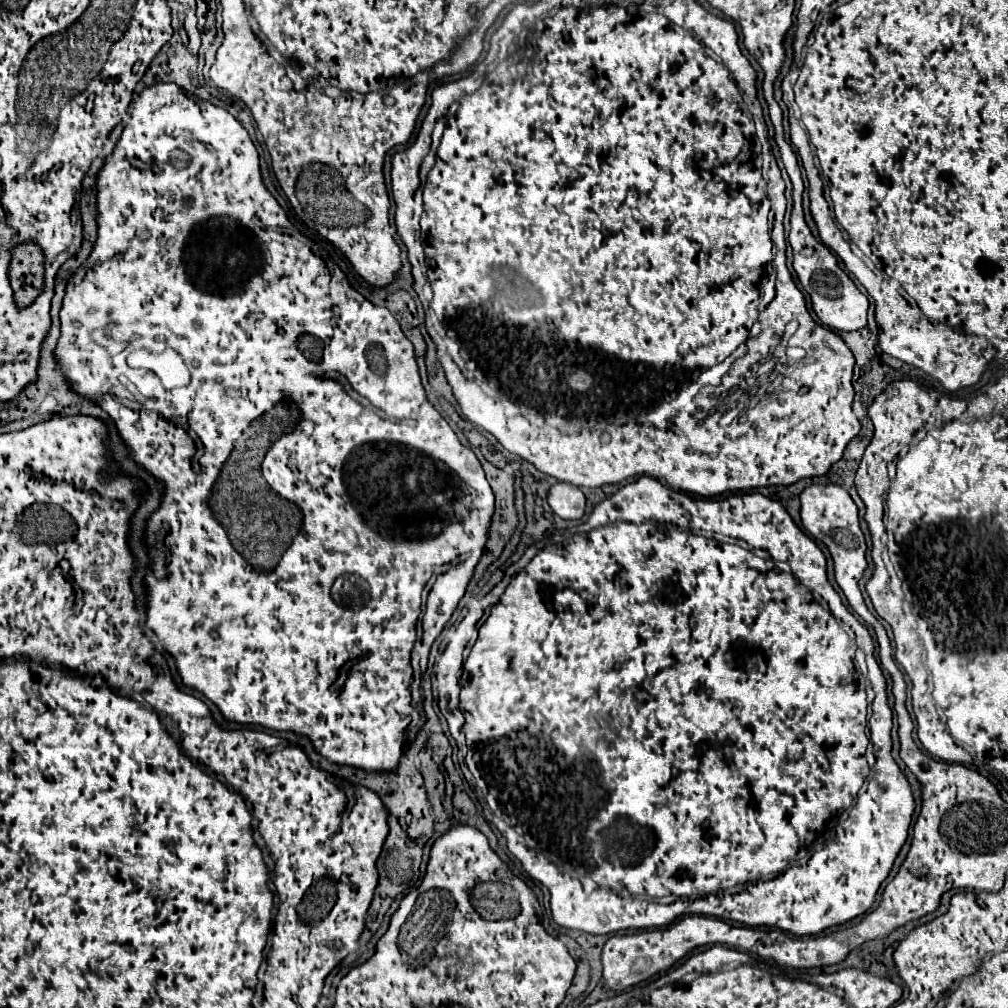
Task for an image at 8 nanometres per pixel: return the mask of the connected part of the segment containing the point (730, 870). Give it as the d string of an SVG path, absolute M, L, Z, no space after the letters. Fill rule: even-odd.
M642 476L642 478L640 478L640 480L636 480L636 482L632 482L632 484L634 484L634 488L640 488L640 490L638 490L638 492L636 492L636 490L632 490L632 492L622 492L622 488L620 488L620 490L618 490L618 492L616 492L616 494L614 494L614 496L612 496L612 498L608 498L608 500L604 500L604 502L602 502L602 504L600 504L600 506L598 506L598 508L596 508L596 510L594 510L594 512L592 512L592 516L590 516L590 518L588 518L588 522L586 522L586 524L580 524L580 526L576 526L576 528L570 528L570 530L556 530L556 532L554 532L554 534L552 534L552 536L550 536L550 538L552 538L552 540L550 540L550 542L546 542L546 546L544 546L544 548L542 548L542 550L540 550L540 552L538 552L538 547L537 547L537 546L536 546L536 545L535 545L535 544L533 544L533 545L531 545L531 546L529 546L529 547L528 547L528 548L527 548L527 550L526 550L526 551L525 551L525 553L524 553L524 555L523 555L523 556L522 556L522 557L521 557L521 558L520 558L520 559L519 559L519 560L518 560L518 561L517 561L517 562L516 562L516 563L514 563L514 564L513 564L513 565L511 565L511 566L510 566L510 567L508 567L508 568L507 568L507 569L506 569L506 570L505 570L505 571L506 571L506 575L505 575L505 576L504 576L504 580L502 580L502 582L500 582L500 583L498 583L498 584L497 584L497 585L496 585L496 586L495 586L495 587L494 587L494 588L493 588L493 589L492 589L492 590L491 590L491 591L490 591L490 592L488 592L488 594L486 594L486 596L484 596L484 598L483 598L483 599L482 599L482 600L480 600L480 602L477 602L477 601L478 601L478 600L476 600L476 599L472 599L472 598L470 598L470 602L469 602L469 603L465 603L465 606L466 606L466 608L467 608L467 611L468 611L468 613L467 613L467 614L466 614L466 615L462 615L462 616L463 616L463 618L462 618L462 620L461 620L461 622L454 622L454 623L455 623L455 626L454 626L454 628L455 628L455 630L454 630L454 632L448 632L448 633L447 633L447 634L446 634L446 636L442 636L442 637L443 637L443 640L442 640L442 642L441 642L441 643L448 643L448 648L446 648L446 650L444 650L444 652L443 652L443 653L442 653L442 652L440 652L440 655L439 655L439 657L438 657L438 659L437 659L437 660L436 660L436 661L435 661L435 664L434 664L434 673L435 673L435 674L436 674L436 682L438 682L438 706L440 706L440 712L442 712L442 714L444 714L444 718L446 718L446 722L448 722L448 728L450 728L450 734L452 734L452 738L454 738L454 740L456 740L456 744L457 744L457 747L458 747L458 759L459 759L459 764L460 764L460 766L461 766L461 767L460 767L460 769L461 769L461 771L462 771L462 773L463 773L463 774L464 774L464 777L465 777L465 779L466 779L466 780L467 780L467 781L470 781L470 782L471 782L471 781L472 781L472 782L473 782L473 781L474 781L474 778L476 778L476 786L478 786L478 788L480 788L480 790L482 790L482 792L484 792L484 798L486 798L486 802L488 802L488 806L490 806L490 810L492 810L492 812L494 812L494 816L498 816L498 818L502 818L502 820L504 820L504 822L506 822L506 824L508 824L508 826L512 826L512 828L522 828L522 834L524 834L524 838L526 838L526 844L528 844L528 848L526 848L526 850L510 850L510 852L512 852L512 854L514 854L514 856L516 856L516 858L518 858L518 860L520 860L520 862L522 862L522 868L524 868L524 870L526 870L526 874L528 874L528 876L530 876L530 878L534 878L534 880L538 880L538 882L542 882L542 884L544 884L544 886L548 886L548 890L550 890L550 910L552 910L552 918L554 918L554 922L556 922L556 924L560 924L560 926L566 926L566 928L574 928L574 930L582 930L582 932L588 932L588 934L612 934L612 932L618 932L618 930L626 930L626 928L652 928L652 926L654 926L654 928L660 928L660 926L666 926L666 924L670 924L670 922L672 922L672 920L674 920L674 918L678 918L678 916L684 916L684 914L702 914L702 916L714 916L714 918L720 918L720 920L730 920L730 922L740 922L740 924L744 924L744 926L754 926L754 928L756 928L756 926L770 926L770 928L778 928L778 930L782 930L782 932L788 932L788 934L794 934L794 936L814 936L814 934L820 934L820 932L824 932L824 930L826 930L826 928L830 928L830 926L840 926L840 924L844 924L844 922L848 922L848 920L852 920L852 918L856 918L856 916L860 916L860 914L864 914L864 912L866 912L866 910L868 910L868 908L870 908L870 906L872 906L872 904L874 904L874 898L876 898L876 892L878 892L878 888L880 888L880 884L882 884L882 880L884 880L884 878L886 878L886 876L888 876L888 872L890 872L890 868L892 868L892 864L894 864L894 858L896 858L896 856L898 856L898 852L900 852L900 848L902 848L902 844L904 844L904 842L906 842L906 836L908 836L908 826L910 826L910 820L912 820L912 812L914 812L914 798L912 798L912 792L910 792L910 784L908 784L908 780L906 780L906 778L904 778L904 774L902 774L902 772L900 772L900 768L898 768L898 764L896 764L896 762L894 762L894 758L892 758L892 756L890 756L890 750L892 750L892 740L890 740L890 728L892 728L892 712L890 712L890 706L888 706L888 696L886 696L886 680L884 680L884 676L882 676L882 670L880 670L880 666L878 666L878 664L876 664L876 658L874 658L874 646L872 646L872 638L870 638L870 634L868 634L868 630L866 630L866 628L864 628L864 626L862 626L862 624L860 624L860 622L858 622L858 618L856 618L856 616L854 616L854 614L852 614L852 612L850 612L850 610L848 610L848 608L846 608L846 606L844 606L844 604L842 604L842 598L840 598L840 594L838 594L838 592L836 592L836 590L834 590L834 588L832 588L832 584L830 584L830 582L828 582L828 578L826 578L826 558L824 558L824 554L822 554L822 550L820 550L820 548L818 548L818 546L816 546L816 544L814 544L814 540L812 540L812 538L808 538L808 536L806 536L806 534L804 534L804 532L802 532L802 530L798 530L798 528L796 528L796 526L794 526L794 522L792 522L792 518L790 518L790 514L788 514L788 512L786 512L786 510L784 510L784 508L782 508L782 506L780 506L780 504L778 504L778 502L774 502L774 500L770 500L770 498L766 498L766 496L762 496L762 494L758 494L758 492L744 492L744 494L734 494L734 496L728 496L728 498L724 498L724 500L704 500L704 498L694 498L694 496L688 496L688 494L684 494L684 492L674 492L674 490L670 490L670 488L666 488L666 486L662 486L662 484L660 484L660 482L658 482L658 480L654 480L654 478L650 478L650 476ZM716 534L724 534L724 536L730 536L730 538L738 538L738 536L740 536L740 540L744 540L744 542L748 542L748 544L750 544L750 546L754 546L754 548L762 548L762 550L766 550L766 552L768 552L768 554L770 554L770 556L772 556L772 558L770 558L770 556L766 556L766 554L764 554L764 556L760 556L760 552L750 552L750 550L746 550L746 548L742 548L742 546L736 546L736 544L730 544L730 542L726 542L726 538L724 538L724 540L722 540L722 538L716 538ZM774 560L778 560L778 562L786 562L786 564L788 564L788 566L790 566L790 568L792 568L792 572L784 572L784 570L780 570L780 568L776 568L776 564L774 564ZM812 592L818 592L818 594L820 594L820 596L822 596L822 598L824 598L824 600L826 600L826 602L828 602L828 604L830 604L830 610L826 610L826 608L824 608L824 606L820 606L820 604L818 604L818 602L816 602L816 600L814 600L814 596L812 596ZM489 607L492 607L492 610L490 610L490 616L488 616L488 620L486 620L486 622L484 622L484 624L482 624L482 626L480 626L480 630L478 630L478 622L480 622L480 618L482 618L482 616L484 616L484 612L486 612L486 609L487 609L487 608L489 608ZM830 612L832 612L832 614L834 614L834 616L836 616L836 618L840 618L840 620L844 620L844 622L846 622L846 624L848 624L848 626L850 626L850 628L852 628L852 630L854 630L854 632L856 632L856 642L858 642L858 646L860 646L860 648L861 648L861 649L862 649L862 650L864 650L864 654L866 654L866 664L867 664L867 668L868 668L868 678L869 678L869 680L870 680L870 682L872 682L872 690L874 690L874 694L876 694L876 698L874 698L874 702L872 702L872 716L870 716L870 718L869 718L869 720L868 720L868 727L869 727L869 730L870 730L870 732L872 732L872 744L874 744L874 756L876 756L876 766L874 766L874 768L872 768L872 770L868 770L868 762L866 762L866 756L864 756L864 754L866 754L866 746L868 746L868 740L866 740L866 734L864 734L864 728L866 728L866 710L868 710L868 700L866 700L866 690L864 690L864 678L862 678L862 676L860 676L860 672L858 672L858 668L856 668L856 666L854 666L854 652L856 652L856 644L854 644L854 642L852 642L852 640L850 640L850 638L848 638L848 636L846 636L846 632L844 632L844 630L842 630L842 628L840 628L840 626L838 626L838 622L836 622L836 618L834 618L834 616L832 616L832 614L830 614ZM462 724L464 724L464 734L466 734L466 738L465 738L465 741L458 741L458 732L462 732ZM864 778L866 778L866 780L868 780L868 788L866 788L866 792L864 792L864 794L858 794L858 796L852 796L852 792L856 792L856 790L860 790L860 786L862 786L862 782L864 782ZM544 856L548 856L548 858L550 858L550 860L552 860L552 862L554 862L554 864L556 864L556 866L558 866L558 868L566 868L566 870L572 870L572 872L574 872L574 875L573 875L573 878L572 878L572 876L568 876L568 874L566 874L566 872L562 872L562 870L558 870L558 868L556 868L556 866L554 866L554 864L552 864L552 862L550 862L550 860L548 860L548 858L544 858ZM620 886L632 886L632 888L636 888L636 890L634 890L634 892L620 892Z

